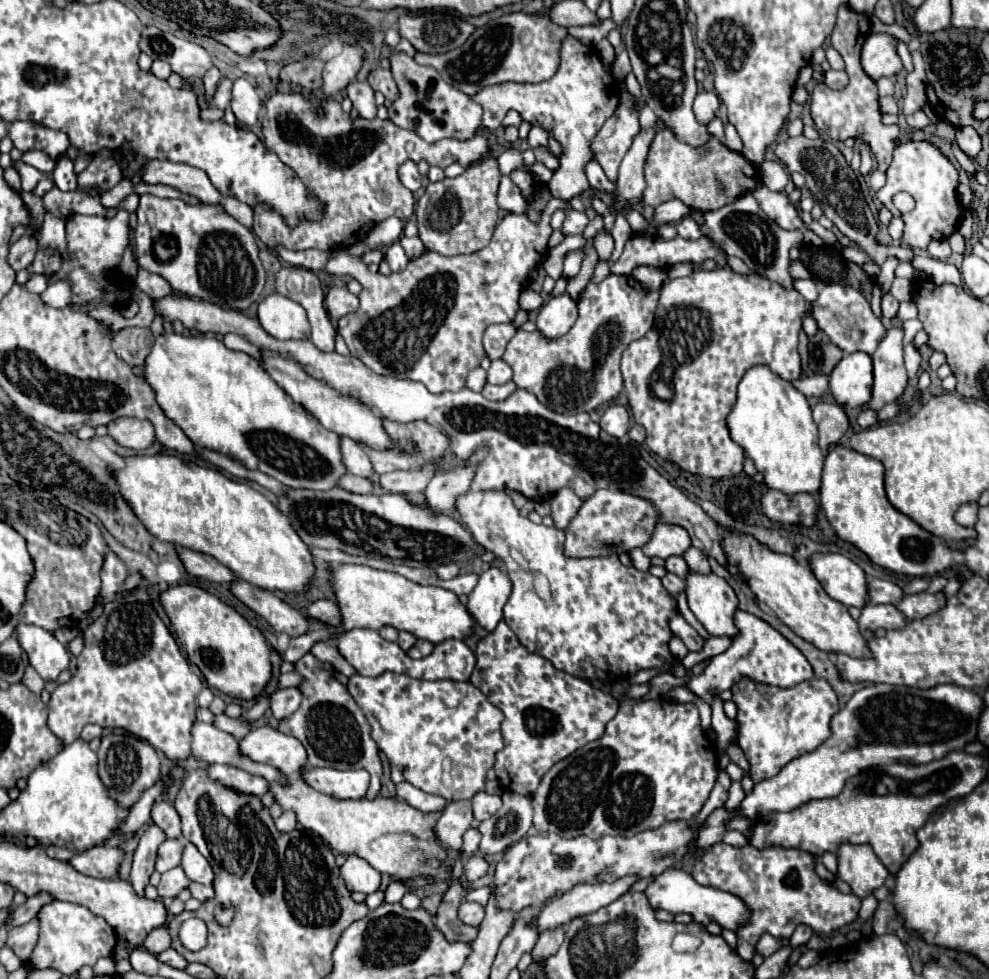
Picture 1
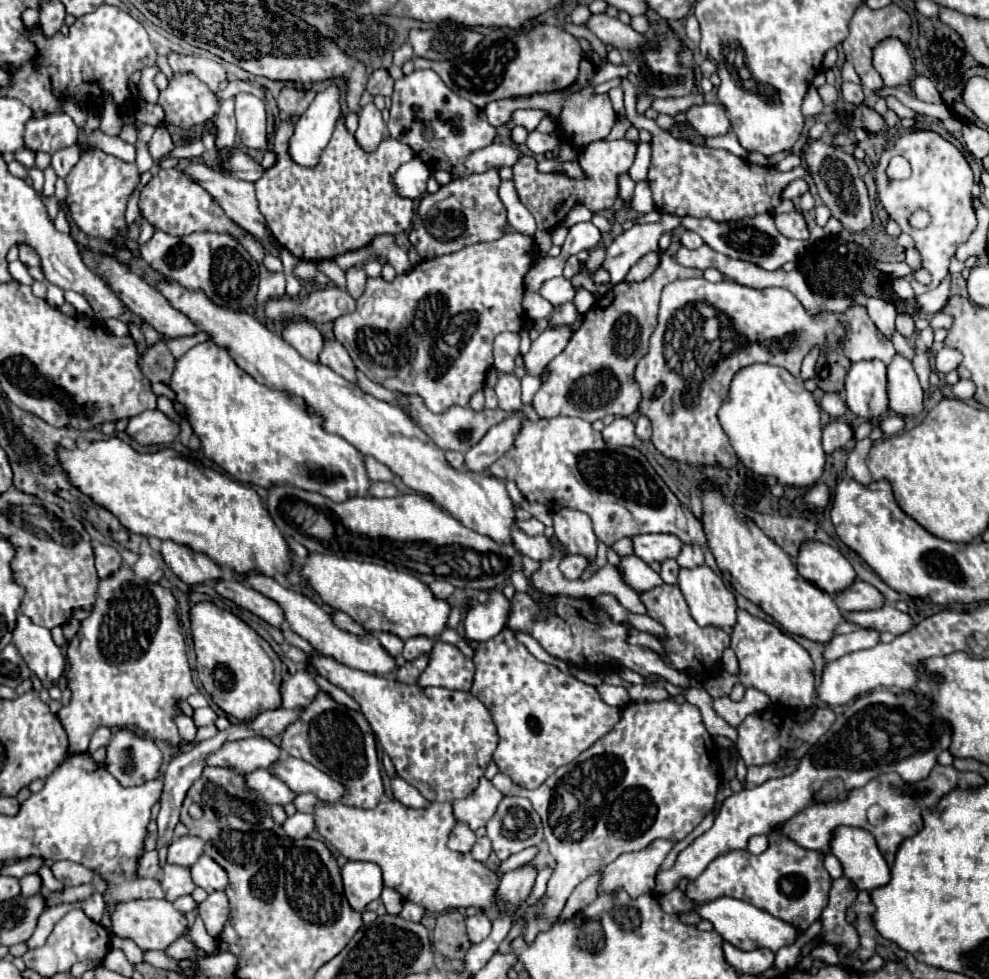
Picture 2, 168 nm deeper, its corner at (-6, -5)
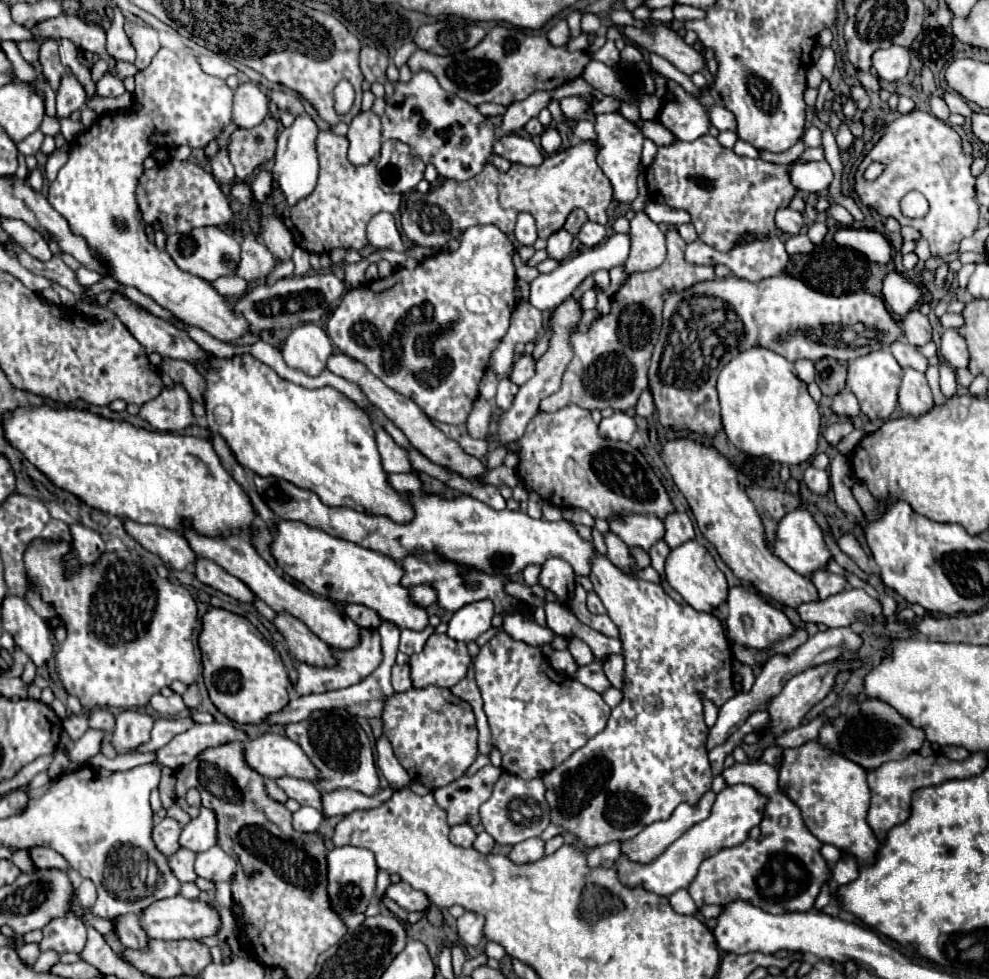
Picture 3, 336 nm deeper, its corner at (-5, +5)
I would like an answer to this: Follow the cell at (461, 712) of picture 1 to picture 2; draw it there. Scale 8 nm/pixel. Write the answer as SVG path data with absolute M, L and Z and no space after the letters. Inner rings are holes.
M318 652L306 656L306 666L312 666L318 676L348 692L362 706L362 714L366 716L370 728L378 736L384 752L390 756L398 776L412 784L426 800L454 802L458 798L466 798L476 790L478 780L484 776L484 770L492 760L492 752L498 744L498 734L492 716L478 698L470 696L468 692L450 692L446 688L422 688L418 684L408 686L394 678L348 668L332 656L322 656Z

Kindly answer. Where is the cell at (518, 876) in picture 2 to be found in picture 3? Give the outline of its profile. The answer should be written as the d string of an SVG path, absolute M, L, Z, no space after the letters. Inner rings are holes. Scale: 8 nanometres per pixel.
M529 838L511 848L509 860L515 864L529 864L543 858L543 842L539 838Z

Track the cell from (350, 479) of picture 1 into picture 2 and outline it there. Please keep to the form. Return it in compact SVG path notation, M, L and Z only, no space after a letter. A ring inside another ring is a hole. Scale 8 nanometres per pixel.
M372 482L370 494L378 496L378 498L384 498L384 496L398 496L400 492L392 482Z

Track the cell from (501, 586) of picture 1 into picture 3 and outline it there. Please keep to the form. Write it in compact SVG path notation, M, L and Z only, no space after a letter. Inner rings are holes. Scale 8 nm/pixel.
M479 600L463 606L449 620L447 636L459 642L473 642L483 632L491 628L491 618L495 614L495 606L491 600Z

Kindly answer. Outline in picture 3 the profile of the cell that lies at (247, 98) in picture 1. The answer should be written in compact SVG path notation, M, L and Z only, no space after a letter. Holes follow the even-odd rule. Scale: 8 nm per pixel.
M253 82L239 84L233 102L233 122L239 128L255 128L263 122L267 114L269 114L269 100L265 92Z

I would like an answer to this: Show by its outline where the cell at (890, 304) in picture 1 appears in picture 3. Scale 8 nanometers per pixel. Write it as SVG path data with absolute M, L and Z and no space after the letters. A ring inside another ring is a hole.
M911 310L901 320L901 328L903 328L903 334L907 336L909 344L913 344L913 346L923 346L931 340L931 324L919 310Z

